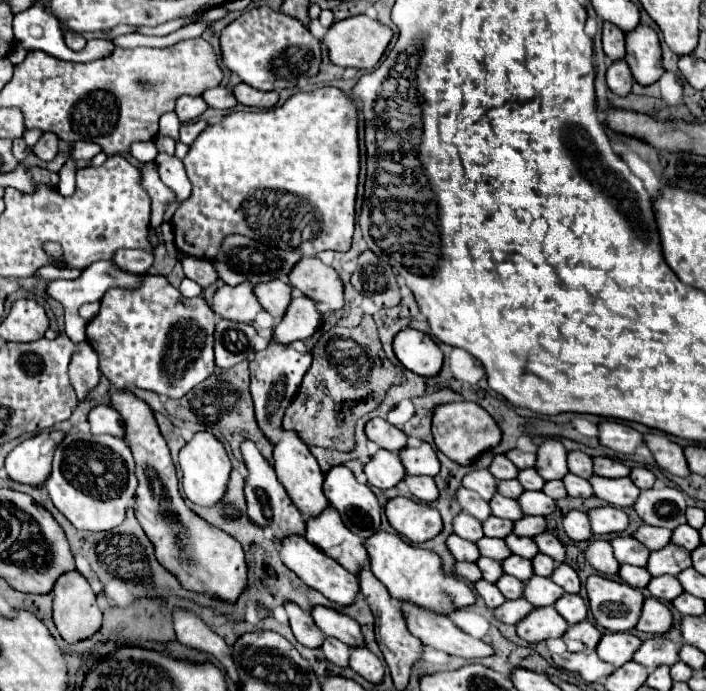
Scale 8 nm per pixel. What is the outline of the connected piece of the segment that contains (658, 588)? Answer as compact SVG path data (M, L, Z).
M661 576L661 578L651 578L647 592L663 602L673 602L677 596L683 594L683 586L675 576Z

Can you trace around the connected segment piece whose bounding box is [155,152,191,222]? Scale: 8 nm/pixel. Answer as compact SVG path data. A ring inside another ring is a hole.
M161 152L155 158L155 164L157 164L157 172L159 172L163 184L169 186L175 194L175 200L165 206L165 222L171 222L171 218L177 212L177 208L181 206L181 202L185 202L187 196L191 196L191 182L187 178L183 162L179 158Z

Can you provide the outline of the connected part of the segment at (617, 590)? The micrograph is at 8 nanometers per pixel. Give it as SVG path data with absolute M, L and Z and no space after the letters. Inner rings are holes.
M589 576L589 610L597 624L609 632L629 632L641 616L645 594L621 580L607 576Z

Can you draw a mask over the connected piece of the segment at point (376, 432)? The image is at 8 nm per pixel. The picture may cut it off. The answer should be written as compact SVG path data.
M383 418L369 420L365 426L365 432L367 432L367 438L371 442L375 442L377 446L381 446L389 452L399 452L407 446L407 436L399 428L385 422Z

